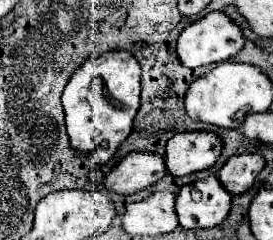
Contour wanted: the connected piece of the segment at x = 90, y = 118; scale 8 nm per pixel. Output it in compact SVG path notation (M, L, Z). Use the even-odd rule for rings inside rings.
M113 49L87 59L73 73L61 95L71 147L85 153L91 153L101 143L107 143L113 149L119 147L133 129L133 117L139 109L139 81L141 65L127 51Z

